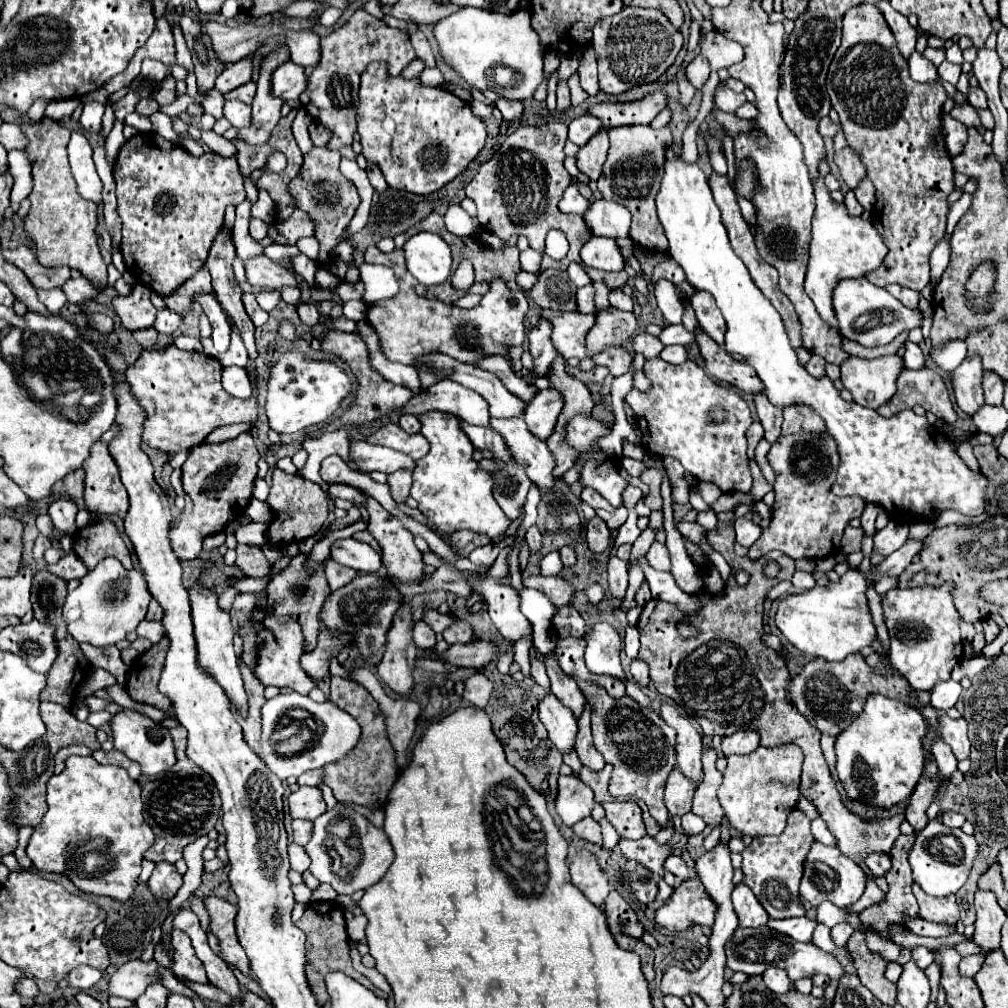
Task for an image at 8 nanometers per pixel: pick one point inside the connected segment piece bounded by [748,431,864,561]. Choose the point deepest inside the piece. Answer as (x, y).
(808, 520)

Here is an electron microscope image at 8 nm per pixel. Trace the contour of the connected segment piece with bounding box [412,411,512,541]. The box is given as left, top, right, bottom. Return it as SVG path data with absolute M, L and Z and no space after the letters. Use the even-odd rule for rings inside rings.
M426 411L418 419L422 423L422 431L420 433L430 441L430 453L424 459L420 459L416 463L416 469L414 469L412 497L418 501L418 509L430 519L430 523L438 531L470 529L470 531L476 531L476 533L490 535L492 541L502 541L504 539L504 531L508 529L508 525L512 521L504 515L504 511L500 509L500 505L492 497L492 475L488 471L482 471L478 467L478 463L472 459L474 445L468 439L468 435L462 431L460 419L456 415L444 413L444 411Z

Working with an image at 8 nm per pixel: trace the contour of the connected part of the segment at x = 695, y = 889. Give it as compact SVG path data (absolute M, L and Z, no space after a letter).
M698 877L682 881L674 887L670 899L656 909L656 923L668 931L682 933L692 925L714 925L716 903L706 893Z

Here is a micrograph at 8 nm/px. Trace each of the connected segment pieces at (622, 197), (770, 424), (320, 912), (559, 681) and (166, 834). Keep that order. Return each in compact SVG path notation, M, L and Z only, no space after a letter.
M648 125L644 127L616 127L608 131L610 135L610 151L608 159L604 163L602 177L598 179L598 191L602 193L602 199L614 201L624 205L632 213L632 225L630 225L630 239L648 249L648 251L668 251L668 239L664 235L664 229L656 215L656 191L660 187L660 179L664 177L664 159L666 159L666 147L672 145L672 133L670 127L652 129Z
M758 391L754 395L754 403L756 403L756 413L758 413L758 419L764 427L764 437L774 443L778 437L780 437L780 425L782 425L782 411L780 407L772 405L766 391Z
M328 901L310 903L296 925L306 935L306 961L308 961L306 963L306 977L308 977L308 985L310 985L310 989L312 989L312 993L314 993L314 997L316 997L320 1007L326 1007L326 1003L328 1003L328 993L324 989L324 975L330 973L330 971L342 971L348 977L352 977L358 983L362 983L364 987L376 991L374 985L364 975L354 971L354 967L352 967L350 955L348 955L348 935L346 935L344 909L342 909L342 905L338 901L332 901L332 903L328 903Z
M554 651L548 653L548 663L546 663L546 673L552 681L552 693L576 715L576 719L580 719L584 707L584 695L580 695L580 689L576 687L576 683L572 683L572 679L568 679L568 675L564 671L560 671L560 665L556 663L556 655Z
M172 767L156 777L140 775L138 783L142 787L144 819L156 835L154 845L144 855L146 859L154 863L176 863L178 859L182 859L186 845L196 841L200 835L208 835L208 831L214 829L220 815L220 793L212 777L200 767Z

